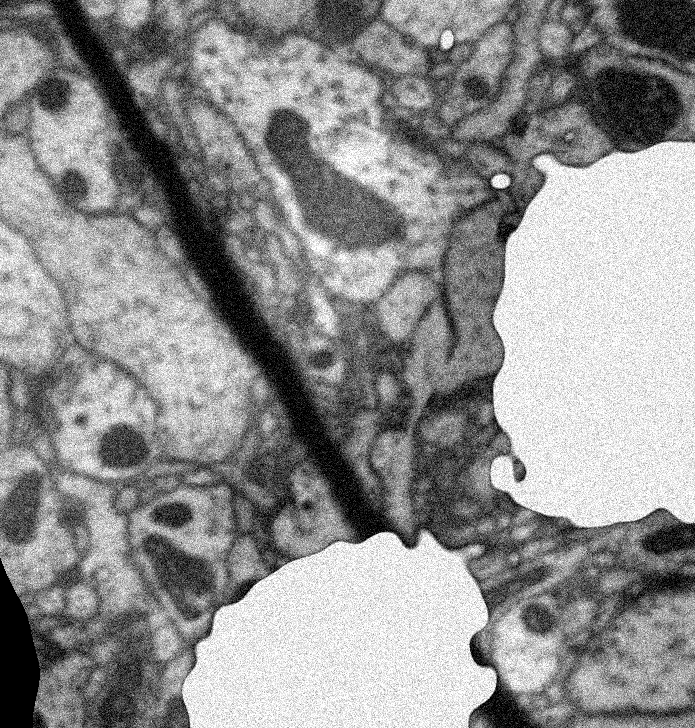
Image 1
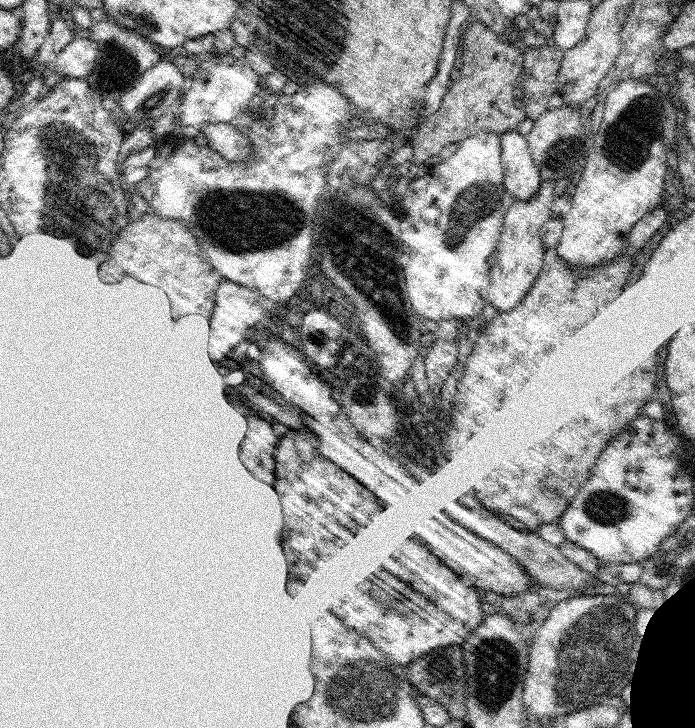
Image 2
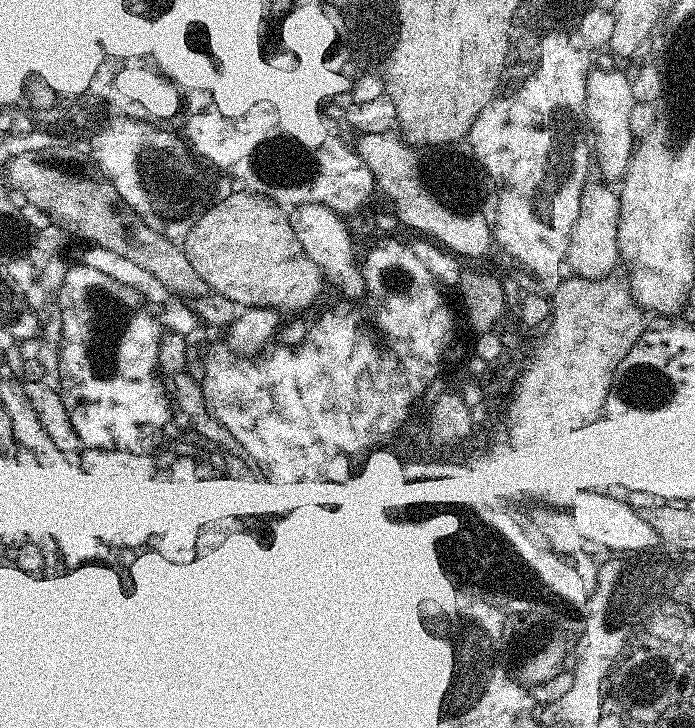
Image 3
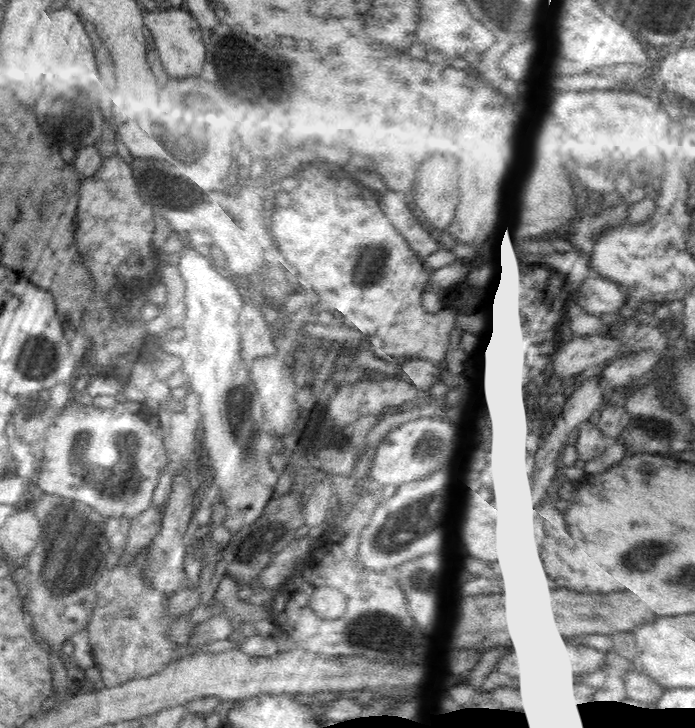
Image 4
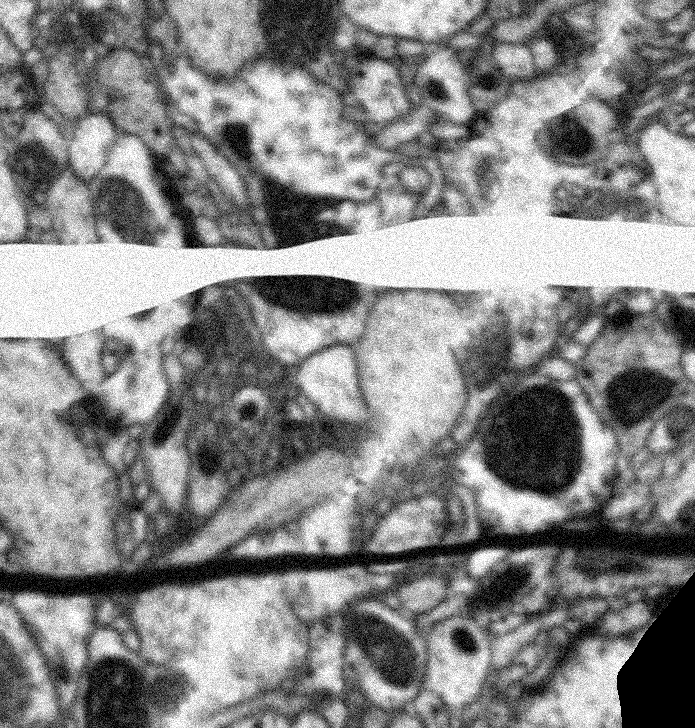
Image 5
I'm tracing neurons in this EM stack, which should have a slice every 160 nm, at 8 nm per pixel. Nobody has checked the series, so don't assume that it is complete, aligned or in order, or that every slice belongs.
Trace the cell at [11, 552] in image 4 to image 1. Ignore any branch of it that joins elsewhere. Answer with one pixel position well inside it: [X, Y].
[81, 602]

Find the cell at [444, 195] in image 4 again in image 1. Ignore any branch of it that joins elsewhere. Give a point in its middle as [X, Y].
[405, 304]

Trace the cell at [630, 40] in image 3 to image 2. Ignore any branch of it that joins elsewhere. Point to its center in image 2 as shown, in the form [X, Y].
[582, 70]

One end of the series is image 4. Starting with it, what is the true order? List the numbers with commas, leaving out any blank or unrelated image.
4, 1, 5, 2, 3

